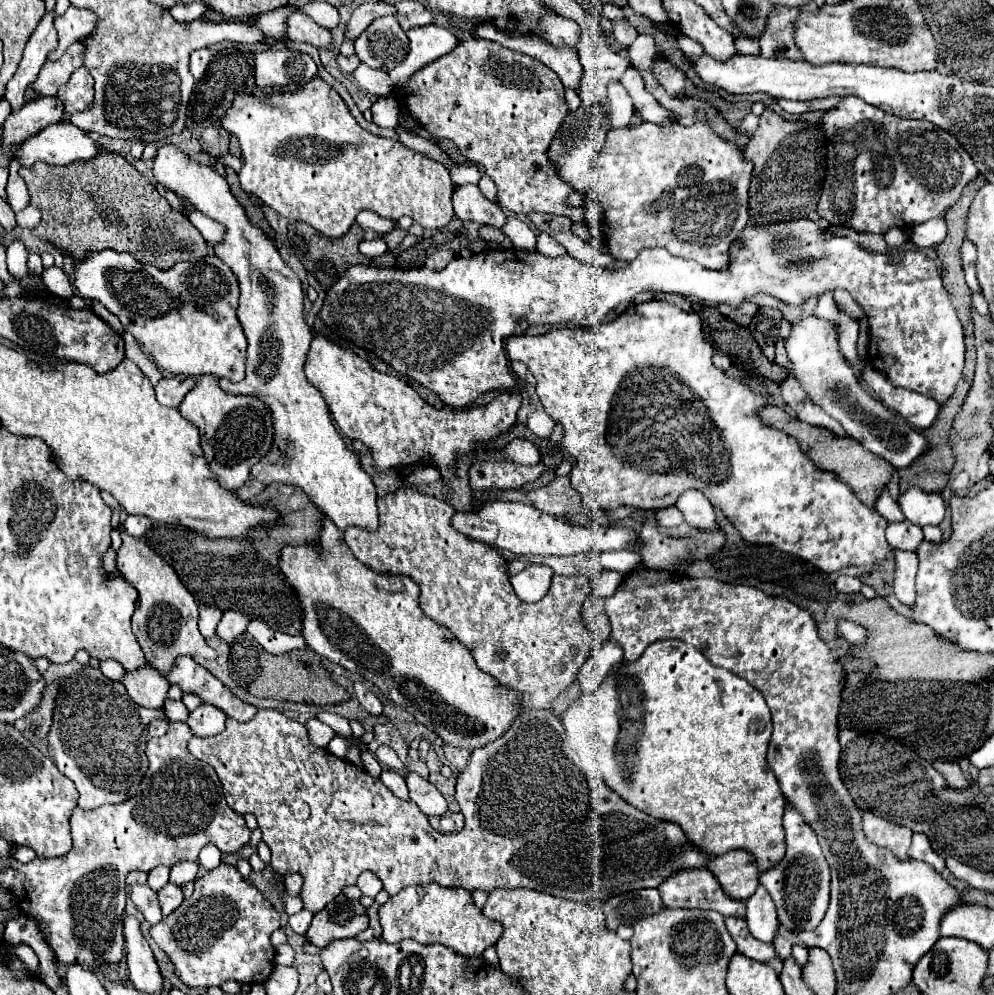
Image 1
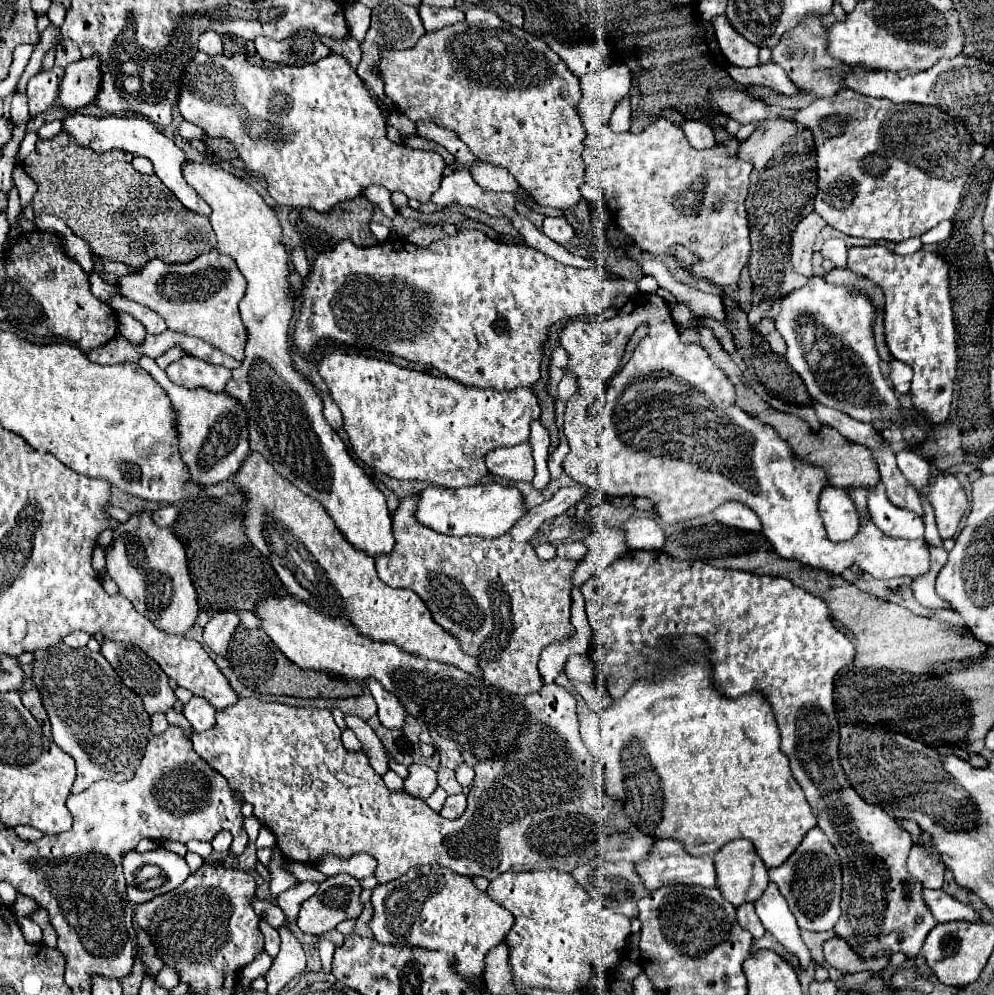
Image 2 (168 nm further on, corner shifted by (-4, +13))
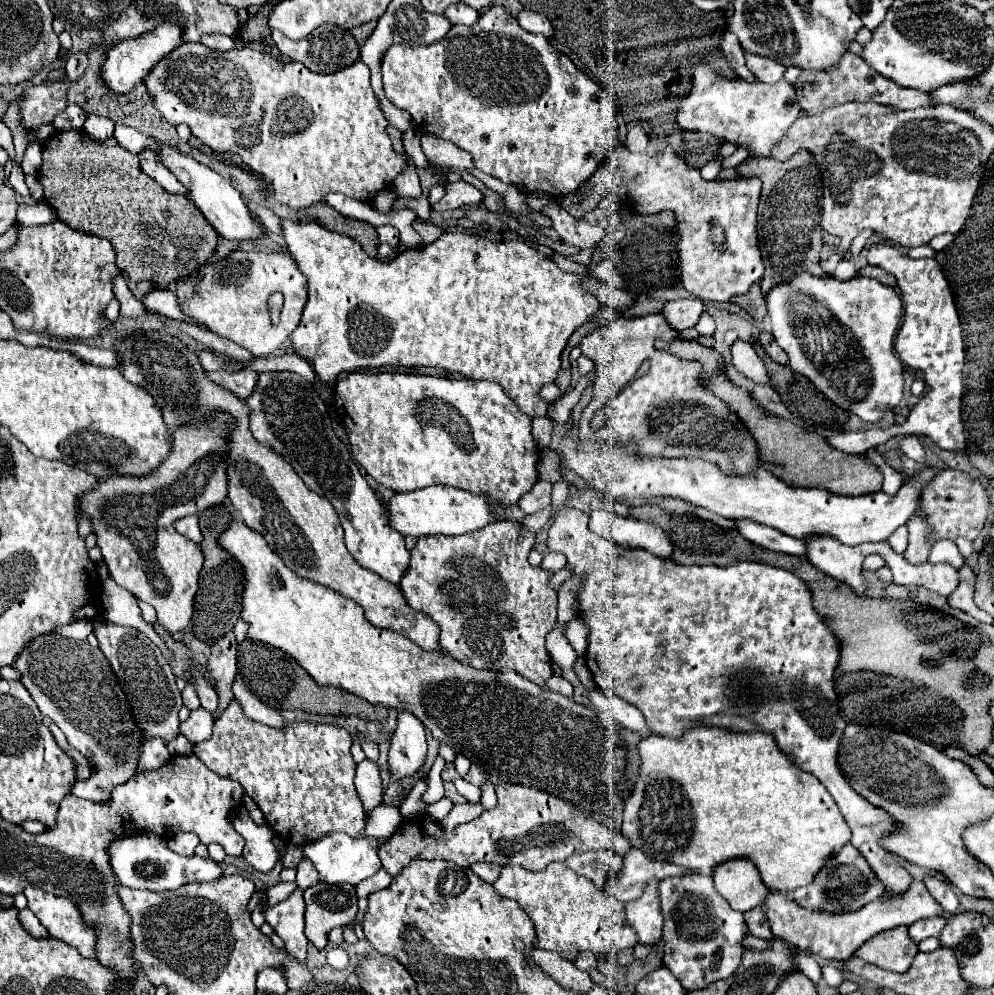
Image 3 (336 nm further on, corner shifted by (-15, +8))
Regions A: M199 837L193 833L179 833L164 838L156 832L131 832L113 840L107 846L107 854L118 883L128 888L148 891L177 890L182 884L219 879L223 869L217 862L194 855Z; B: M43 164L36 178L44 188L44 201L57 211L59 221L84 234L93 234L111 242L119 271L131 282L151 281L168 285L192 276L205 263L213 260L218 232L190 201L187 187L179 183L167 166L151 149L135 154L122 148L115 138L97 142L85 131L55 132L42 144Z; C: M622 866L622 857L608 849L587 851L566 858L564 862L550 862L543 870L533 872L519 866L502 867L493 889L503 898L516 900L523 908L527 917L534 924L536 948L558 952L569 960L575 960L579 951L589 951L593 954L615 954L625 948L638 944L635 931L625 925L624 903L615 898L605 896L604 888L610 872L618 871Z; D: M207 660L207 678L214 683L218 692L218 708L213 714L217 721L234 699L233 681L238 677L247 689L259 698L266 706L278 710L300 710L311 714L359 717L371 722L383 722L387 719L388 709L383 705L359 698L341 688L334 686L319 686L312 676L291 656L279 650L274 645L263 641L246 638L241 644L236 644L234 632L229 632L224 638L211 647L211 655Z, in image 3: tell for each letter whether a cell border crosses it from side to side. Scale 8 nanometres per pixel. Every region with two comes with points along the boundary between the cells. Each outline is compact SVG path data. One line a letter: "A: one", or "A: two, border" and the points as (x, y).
A: two, border (166, 838), (165, 844), (173, 851), (181, 855), (194, 855)
B: two, border (138, 155), (139, 166), (165, 190), (171, 193), (179, 193), (189, 199)
C: two, border (563, 862), (575, 872), (586, 877), (600, 890)
D: two, border (238, 644), (235, 655), (237, 676)

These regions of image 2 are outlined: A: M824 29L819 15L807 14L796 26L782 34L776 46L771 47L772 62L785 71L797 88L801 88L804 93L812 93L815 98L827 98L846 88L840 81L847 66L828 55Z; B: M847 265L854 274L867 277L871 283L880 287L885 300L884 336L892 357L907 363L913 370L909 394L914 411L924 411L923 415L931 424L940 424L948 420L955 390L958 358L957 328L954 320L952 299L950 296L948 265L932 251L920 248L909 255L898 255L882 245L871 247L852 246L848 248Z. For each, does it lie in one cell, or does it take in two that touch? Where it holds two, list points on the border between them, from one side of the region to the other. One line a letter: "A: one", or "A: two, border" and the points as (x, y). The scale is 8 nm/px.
A: one
B: one

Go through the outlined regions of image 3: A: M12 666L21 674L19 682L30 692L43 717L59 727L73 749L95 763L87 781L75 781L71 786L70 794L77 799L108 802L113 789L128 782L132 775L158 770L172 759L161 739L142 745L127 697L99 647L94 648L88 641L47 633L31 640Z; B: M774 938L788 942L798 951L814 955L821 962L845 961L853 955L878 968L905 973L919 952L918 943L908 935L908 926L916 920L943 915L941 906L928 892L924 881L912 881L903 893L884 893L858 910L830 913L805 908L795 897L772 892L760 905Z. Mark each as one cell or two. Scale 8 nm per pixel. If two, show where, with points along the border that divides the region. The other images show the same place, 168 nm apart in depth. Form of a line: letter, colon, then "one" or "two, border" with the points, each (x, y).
A: two, border (142, 745), (137, 760), (134, 774)
B: two, border (907, 926), (904, 924), (879, 931), (869, 938), (854, 954)

